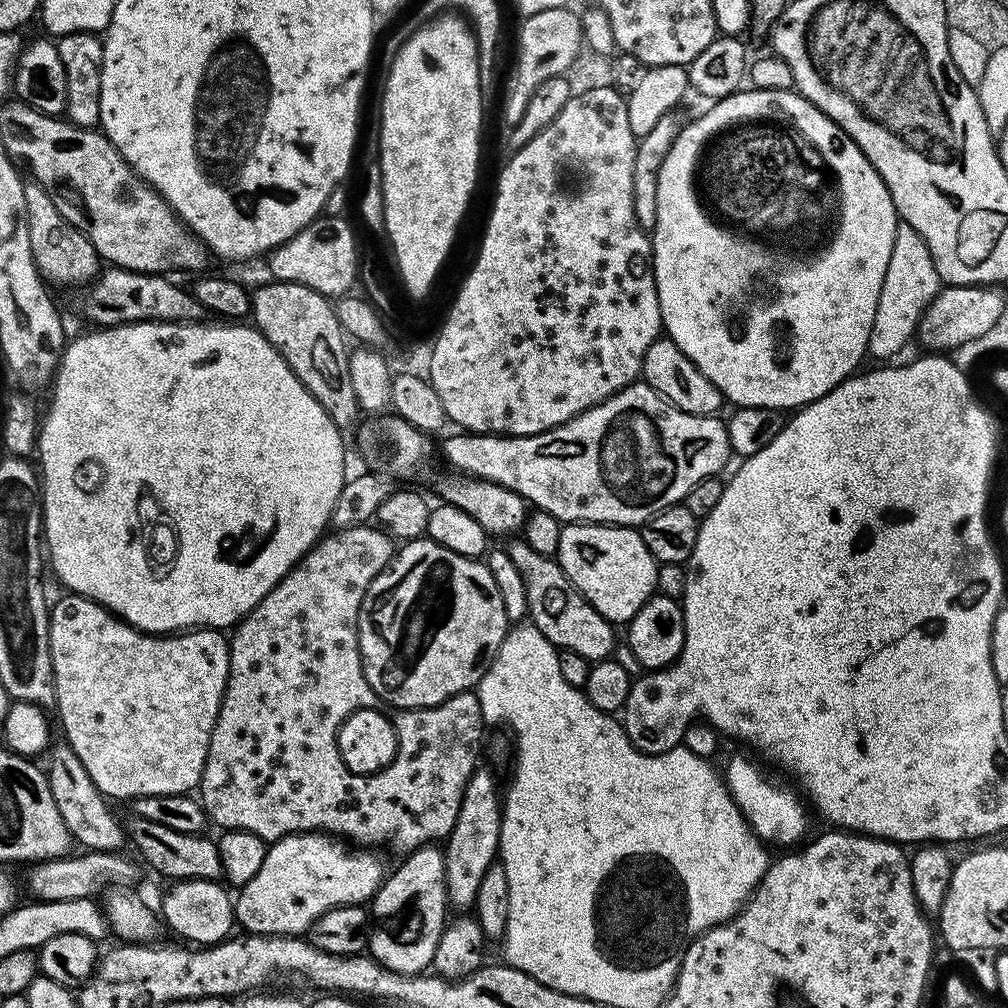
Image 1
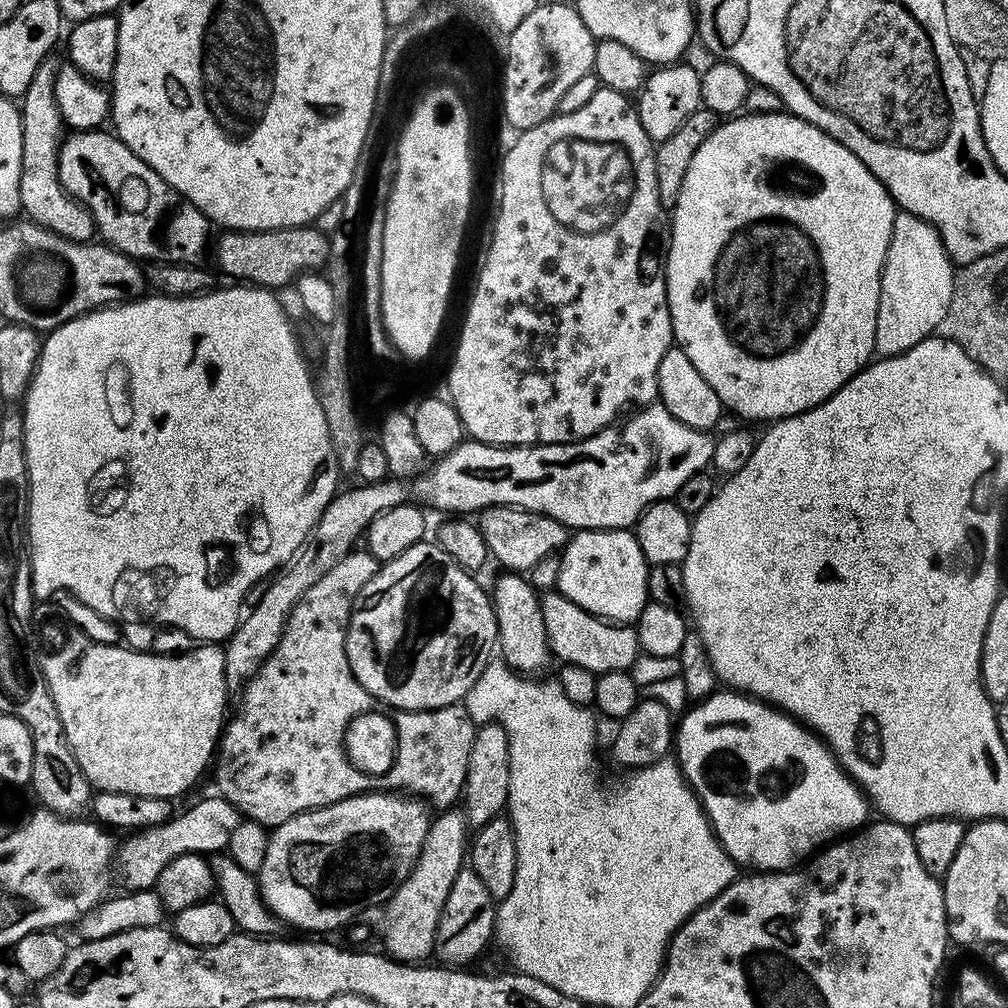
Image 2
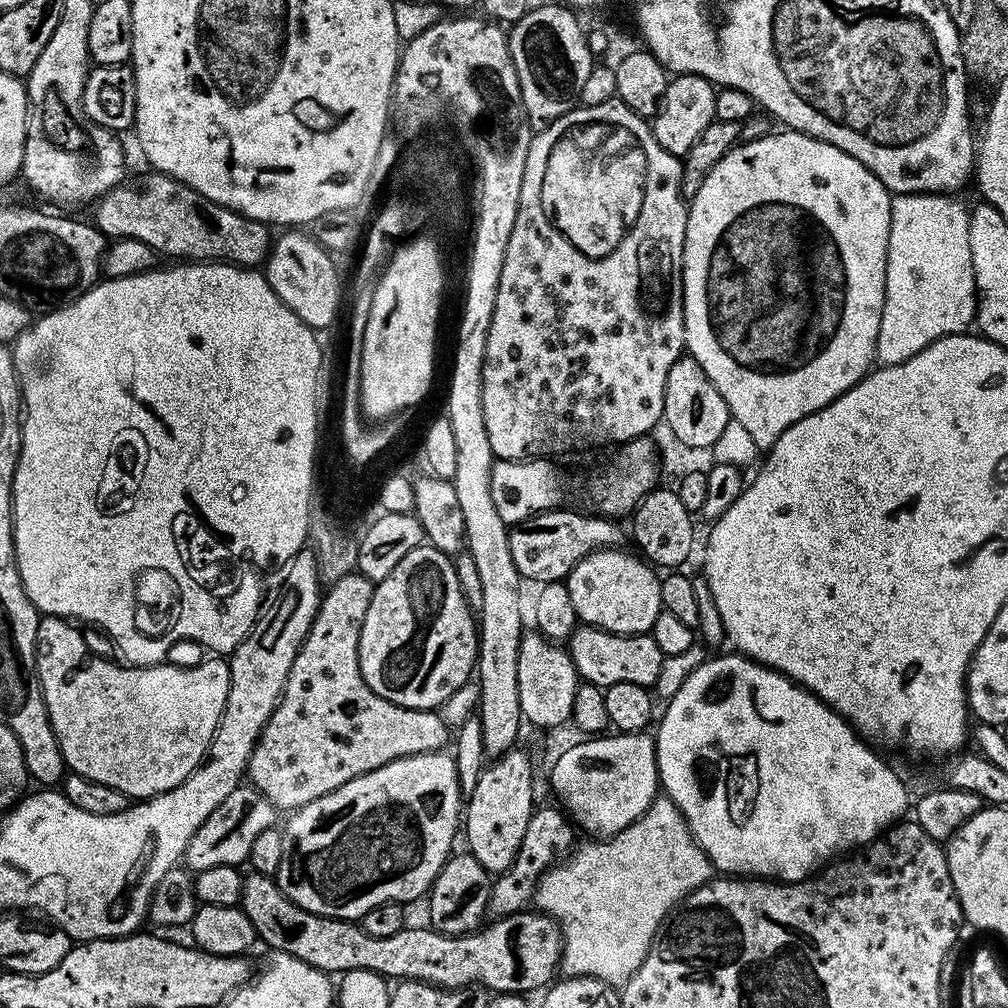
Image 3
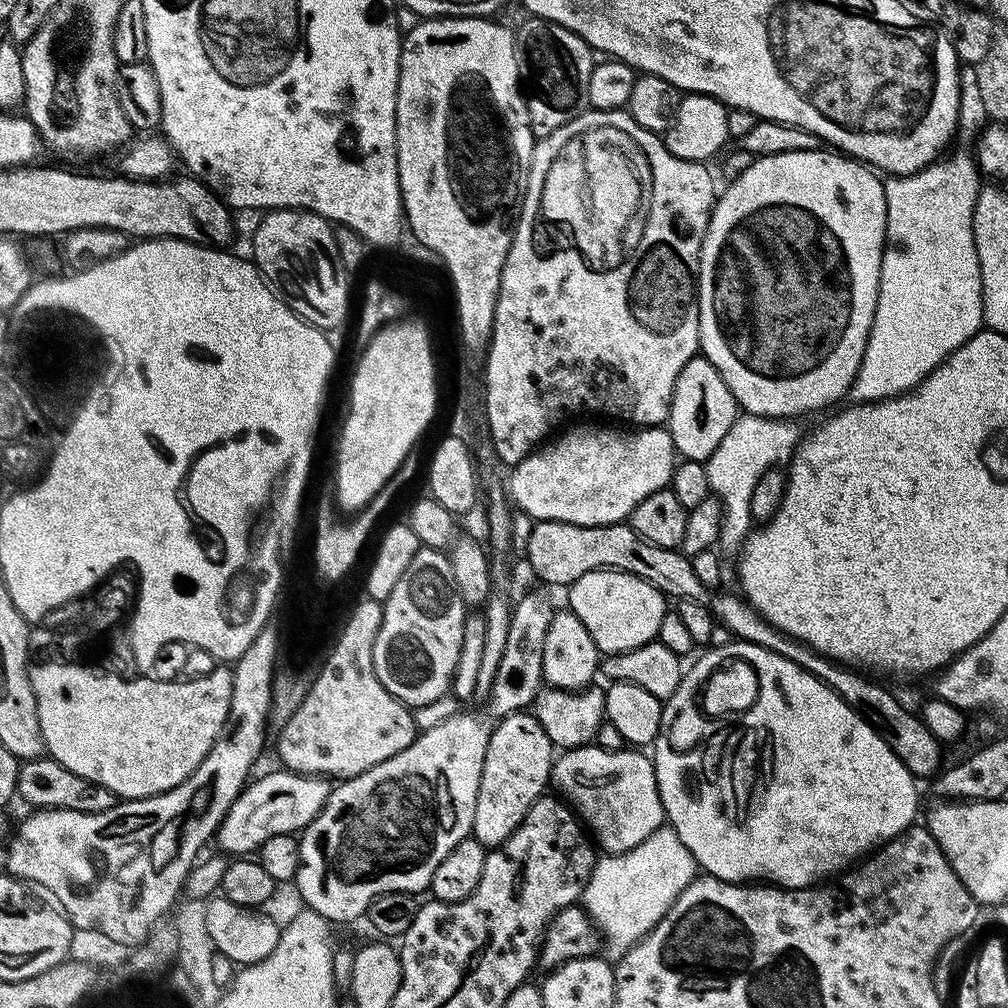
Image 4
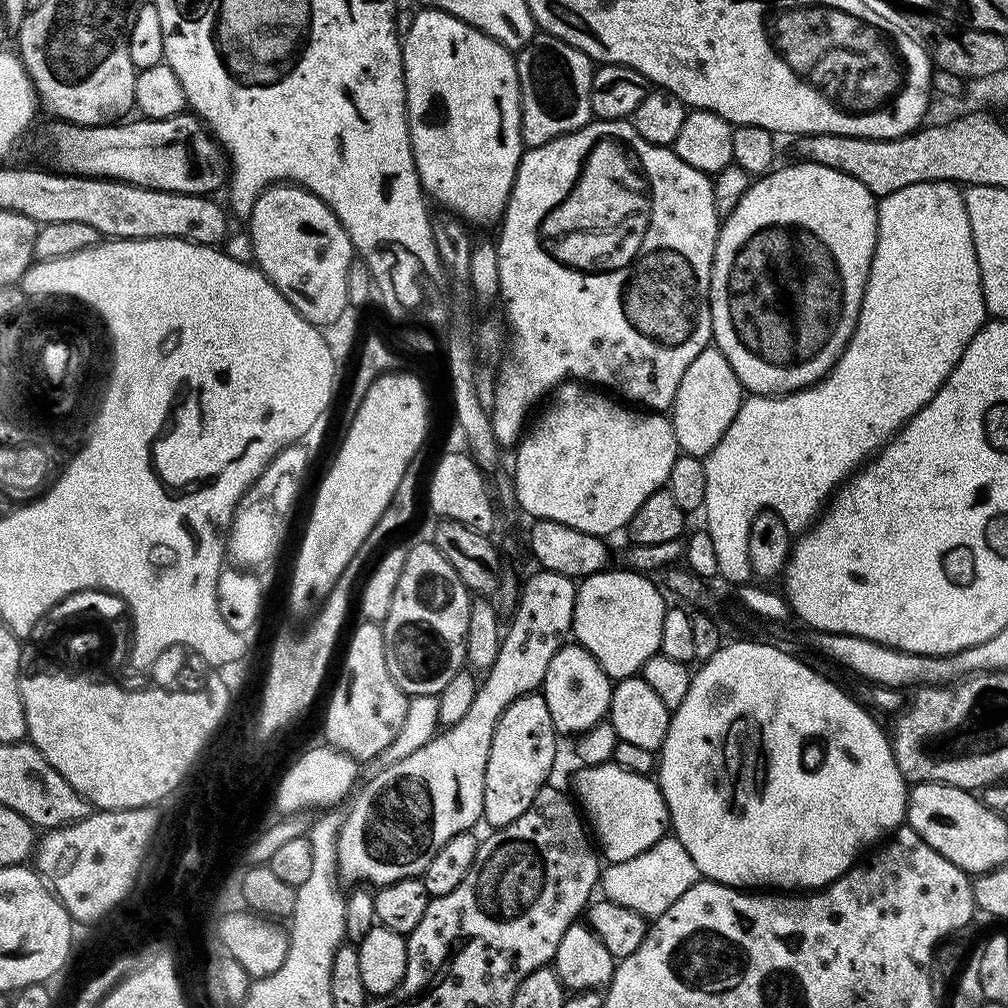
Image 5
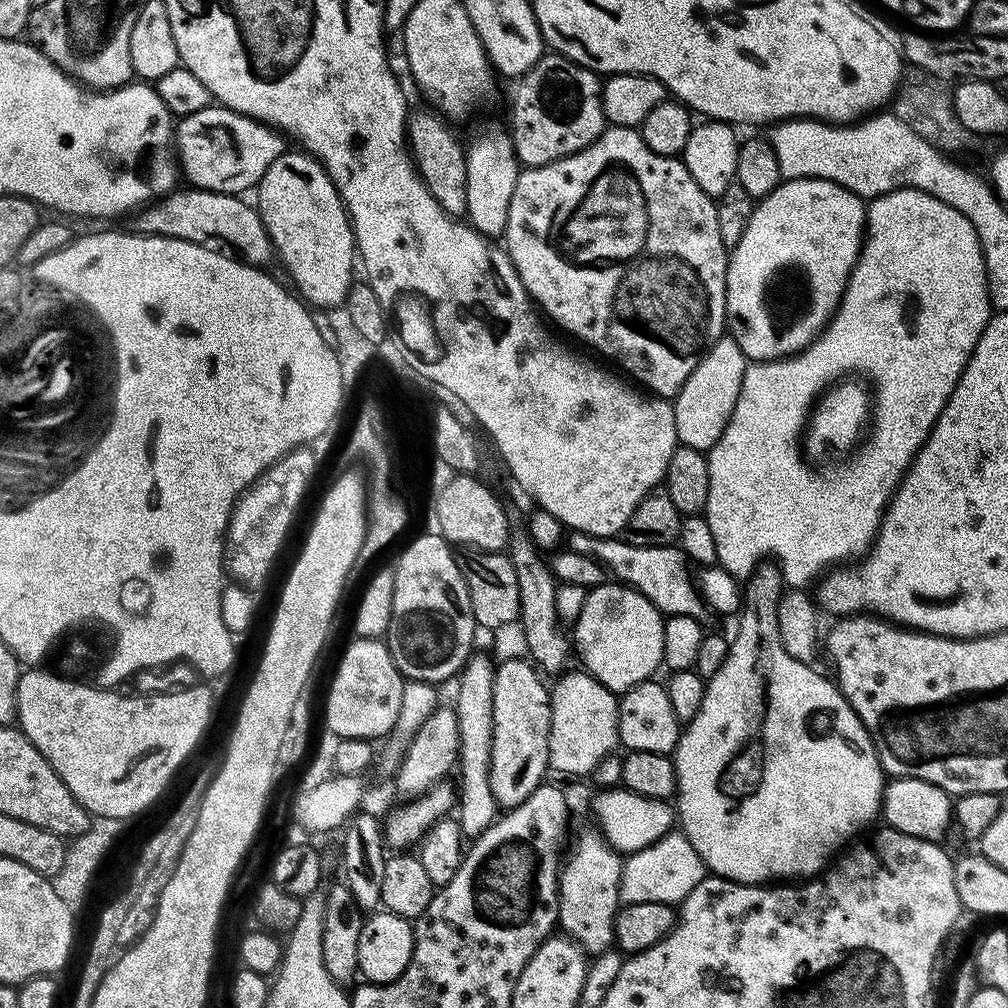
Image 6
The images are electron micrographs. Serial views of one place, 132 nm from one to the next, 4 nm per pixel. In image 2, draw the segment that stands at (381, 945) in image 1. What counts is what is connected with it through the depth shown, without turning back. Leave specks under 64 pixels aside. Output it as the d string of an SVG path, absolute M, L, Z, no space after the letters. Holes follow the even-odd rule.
M463 807L443 809L432 821L414 870L404 879L392 899L387 901L388 922L383 933L384 944L388 947L385 948L387 955L405 962L424 962L428 955L433 955L446 894L450 894L450 886L454 886L454 878L460 872L469 852L470 829Z

